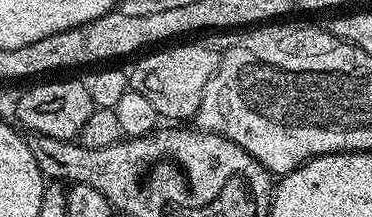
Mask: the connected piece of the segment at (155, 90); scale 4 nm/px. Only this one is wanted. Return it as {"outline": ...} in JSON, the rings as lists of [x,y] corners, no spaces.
{"outline":[[[183,43],[156,48],[143,55],[148,57],[140,56],[140,61],[129,69],[130,88],[145,95],[145,99],[149,99],[149,103],[157,107],[160,118],[167,120],[168,117],[171,120],[168,122],[171,123],[183,123],[186,122],[183,121],[186,117],[194,118],[198,114],[205,87],[211,76],[219,70],[220,54],[214,53],[209,46],[179,44]]]}

